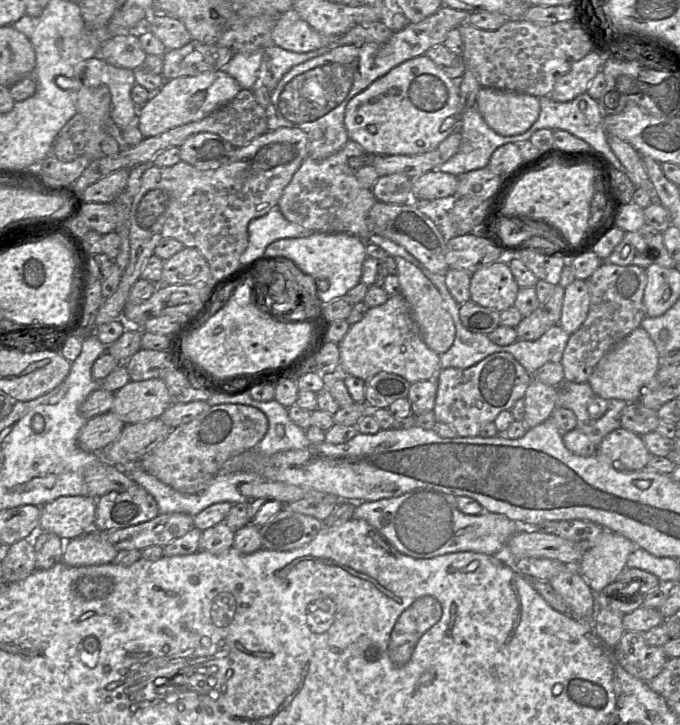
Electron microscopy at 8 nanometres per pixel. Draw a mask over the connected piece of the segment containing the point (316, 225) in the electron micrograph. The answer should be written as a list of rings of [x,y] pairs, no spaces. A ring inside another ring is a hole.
[[[349,140],[341,150],[325,159],[306,157],[284,189],[277,208],[288,221],[308,231],[348,233],[363,240],[368,239],[367,217],[377,199],[371,189],[358,181],[355,170],[348,164],[350,157],[364,153],[359,144]]]

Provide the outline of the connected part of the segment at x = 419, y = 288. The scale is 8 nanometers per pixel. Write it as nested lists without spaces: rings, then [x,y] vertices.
[[[394,257],[398,268],[401,295],[409,306],[413,320],[425,344],[441,355],[448,351],[455,339],[455,325],[449,312],[444,307],[443,299],[435,285],[424,273],[402,257]]]

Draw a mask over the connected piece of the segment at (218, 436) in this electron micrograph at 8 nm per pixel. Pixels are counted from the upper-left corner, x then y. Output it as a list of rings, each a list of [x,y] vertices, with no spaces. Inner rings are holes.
[[[221,404],[210,407],[190,422],[171,429],[168,436],[140,460],[140,467],[184,494],[203,491],[229,458],[253,451],[268,430],[266,415],[256,407]]]

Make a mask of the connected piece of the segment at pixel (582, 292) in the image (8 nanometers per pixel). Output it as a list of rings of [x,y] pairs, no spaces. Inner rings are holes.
[[[575,279],[565,289],[561,310],[560,327],[571,335],[585,321],[590,306],[586,280]]]

